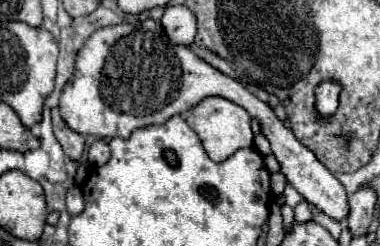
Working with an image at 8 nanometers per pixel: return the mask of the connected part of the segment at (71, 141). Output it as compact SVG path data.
M58 107L52 109L52 127L54 127L54 135L56 135L56 139L60 141L64 153L66 153L70 159L76 159L76 161L78 161L80 155L82 155L82 149L84 149L84 137L82 137L80 133L72 131L72 129L64 123Z

